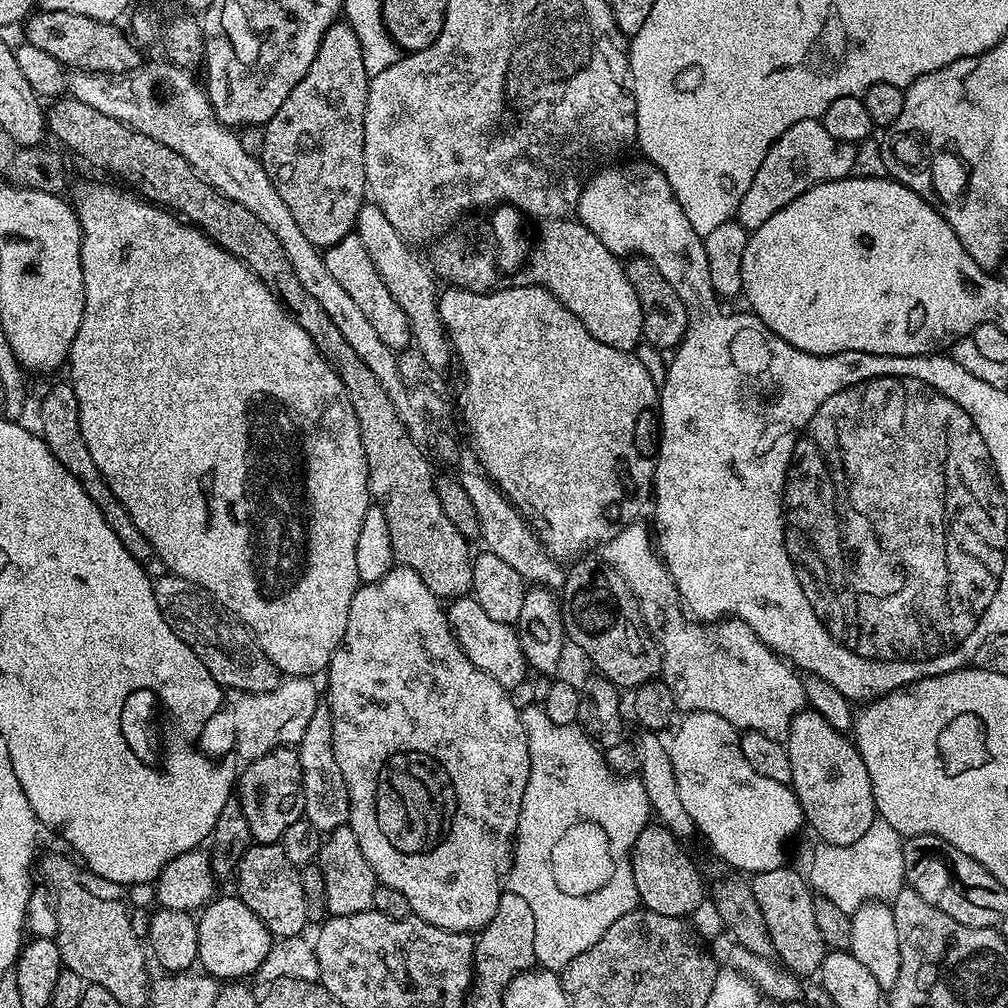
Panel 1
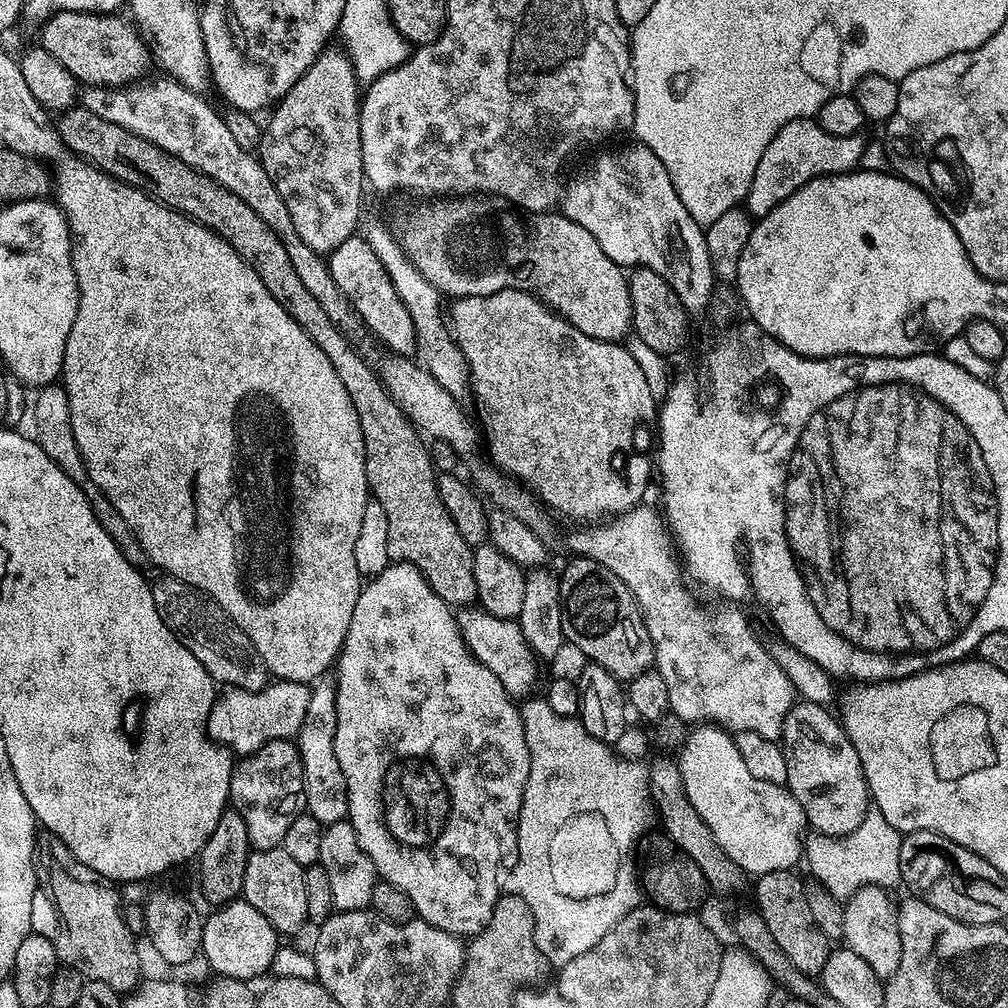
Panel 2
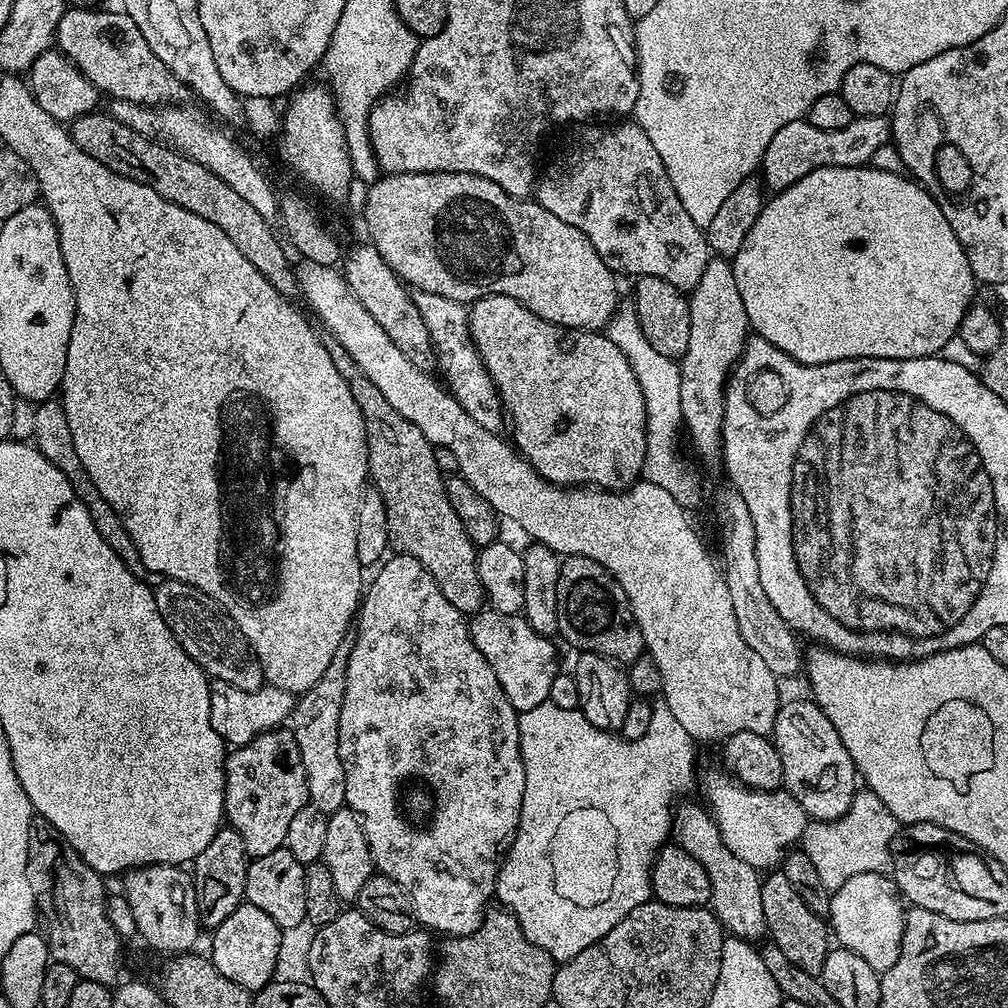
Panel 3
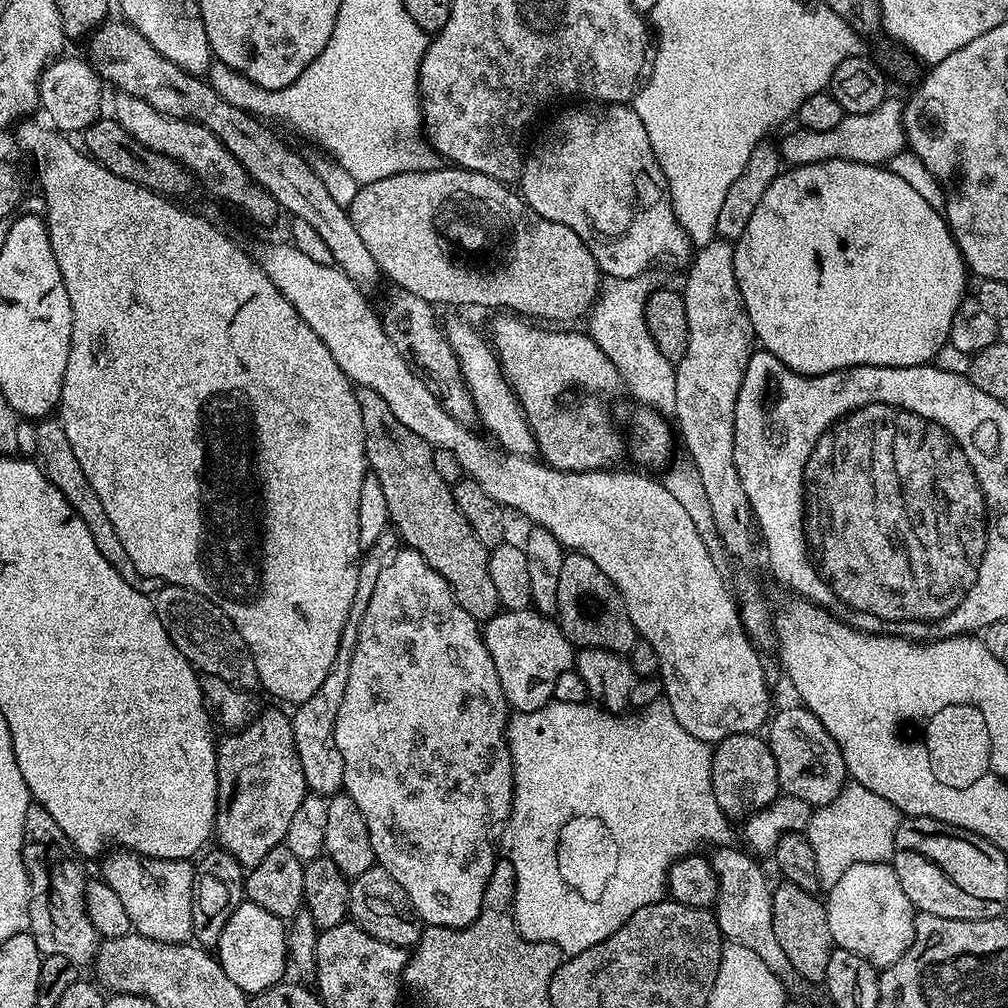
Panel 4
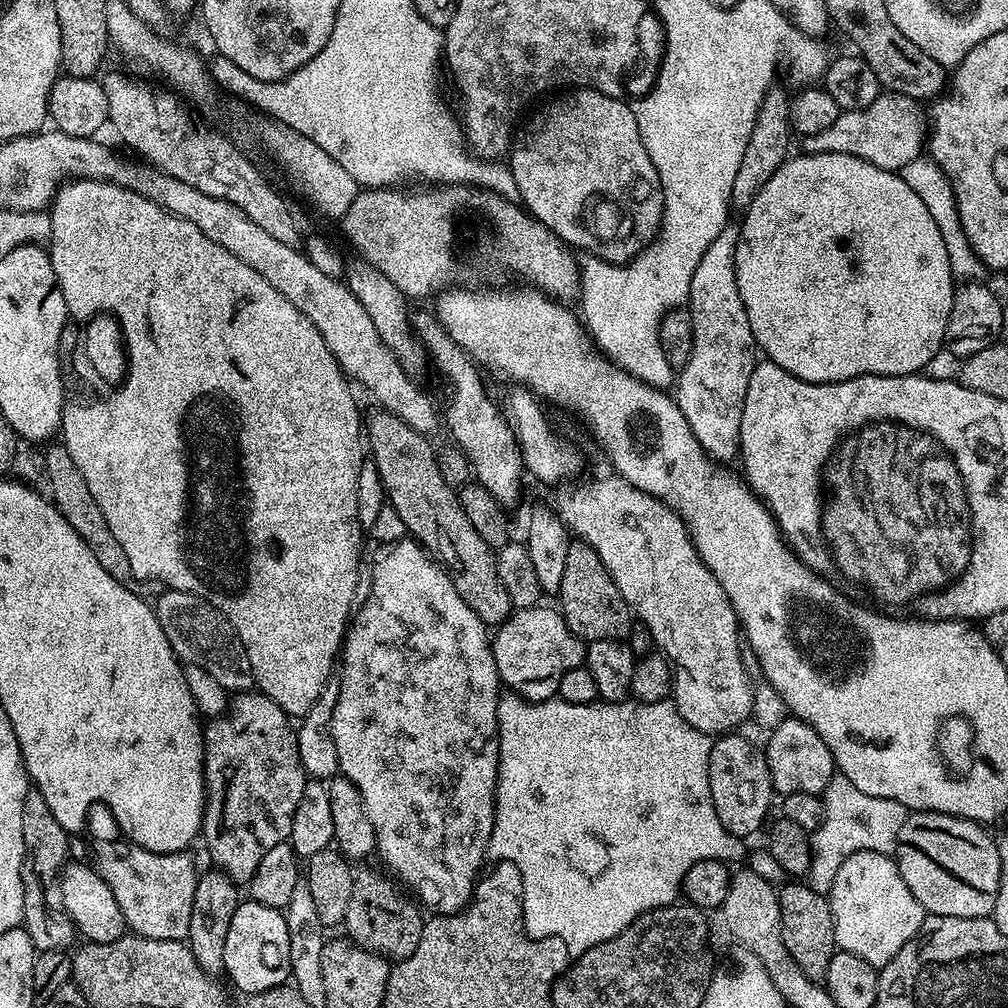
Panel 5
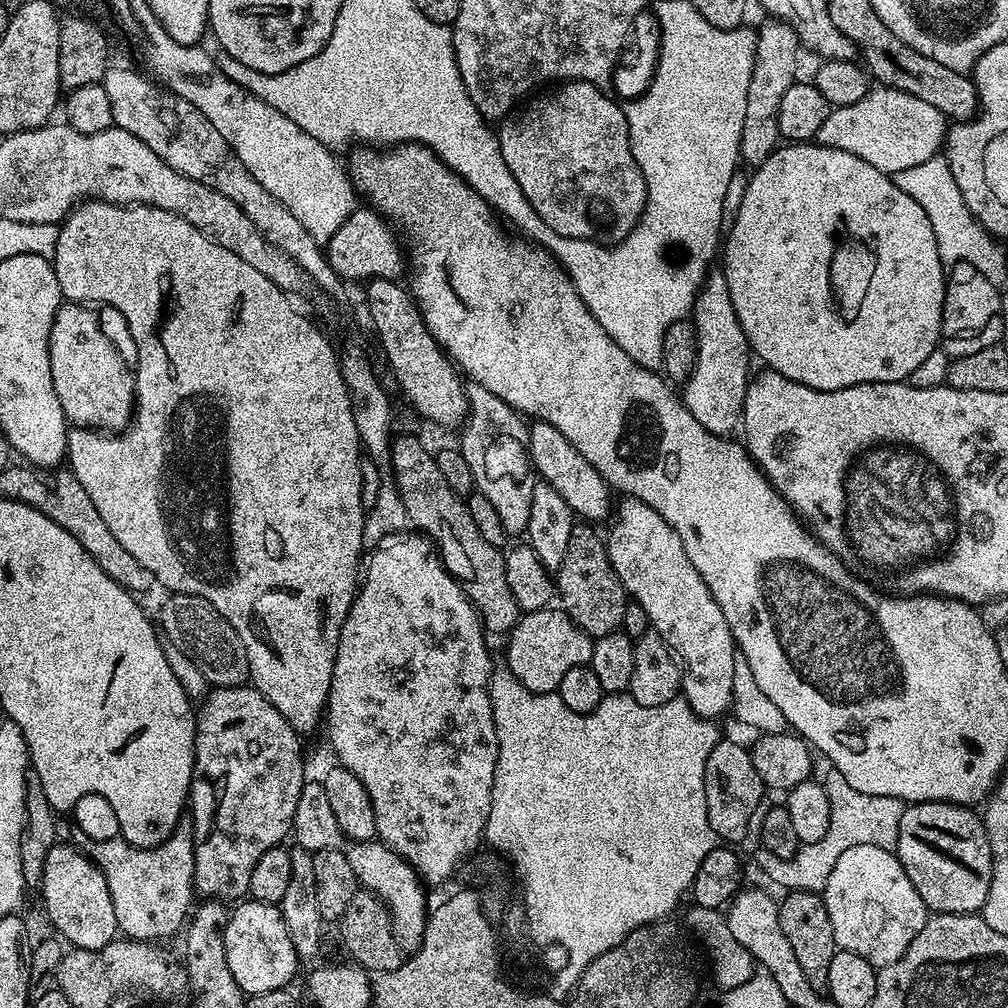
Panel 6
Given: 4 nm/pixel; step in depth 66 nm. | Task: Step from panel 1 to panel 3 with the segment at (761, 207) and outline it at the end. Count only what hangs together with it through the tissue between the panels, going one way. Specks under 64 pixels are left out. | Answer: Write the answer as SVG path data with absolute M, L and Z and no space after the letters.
M887 115L858 116L852 119L850 126L842 126L842 130L818 130L818 126L810 126L807 118L795 120L782 126L782 130L770 138L770 146L766 146L762 161L763 187L777 193L798 182L798 178L806 178L810 170L826 166L859 168L867 165L874 150L889 143L889 140L890 120Z

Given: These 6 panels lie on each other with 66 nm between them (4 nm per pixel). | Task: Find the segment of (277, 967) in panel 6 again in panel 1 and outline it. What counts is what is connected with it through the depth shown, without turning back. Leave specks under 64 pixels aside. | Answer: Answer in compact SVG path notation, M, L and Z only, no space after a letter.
M239 895L224 896L213 899L199 913L198 916L198 964L207 975L215 976L220 982L236 982L241 978L248 978L251 974L259 973L262 962L266 962L266 954L270 954L274 937L271 932L266 930L266 926L262 922L262 918L258 918L258 914L254 914L254 910L250 910L250 906L246 906L246 902L240 900Z

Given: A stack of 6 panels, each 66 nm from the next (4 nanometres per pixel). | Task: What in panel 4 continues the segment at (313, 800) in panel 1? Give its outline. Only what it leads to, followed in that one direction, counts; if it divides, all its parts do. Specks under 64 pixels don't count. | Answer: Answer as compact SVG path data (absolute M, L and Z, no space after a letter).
M389 530L383 532L378 542L374 542L363 553L358 570L358 587L354 589L354 603L350 605L346 626L342 626L342 638L338 642L338 654L334 654L334 666L330 666L330 671L326 673L322 686L318 686L318 691L310 698L306 698L306 702L295 705L291 713L294 742L298 750L298 758L302 762L302 774L308 783L308 792L317 796L331 798L344 787L342 754L338 754L338 746L334 742L338 706L342 706L342 698L346 694L346 682L350 679L350 658L354 658L354 646L358 646L358 626L362 626L366 605L374 595L374 586L378 583L382 570L386 570L386 566L394 562L401 547L400 535L394 530Z

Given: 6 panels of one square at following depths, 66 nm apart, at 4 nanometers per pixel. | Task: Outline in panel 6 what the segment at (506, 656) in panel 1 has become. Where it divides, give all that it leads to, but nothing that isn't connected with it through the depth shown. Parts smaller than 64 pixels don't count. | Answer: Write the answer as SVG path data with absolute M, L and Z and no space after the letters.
M560 606L525 612L512 631L507 633L506 667L531 692L556 692L562 677L573 668L592 663L593 637L588 636Z

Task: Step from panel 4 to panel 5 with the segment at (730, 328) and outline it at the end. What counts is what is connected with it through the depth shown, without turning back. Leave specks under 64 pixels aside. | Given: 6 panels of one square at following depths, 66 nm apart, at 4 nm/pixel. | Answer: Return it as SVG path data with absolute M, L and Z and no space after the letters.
M730 222L726 225L722 234L718 234L718 238L714 238L714 242L706 246L706 254L702 254L698 270L694 270L694 278L690 278L690 294L686 307L692 315L694 350L690 350L690 362L686 362L686 366L679 369L674 380L676 405L682 410L704 453L717 462L737 459L742 410L746 406L746 386L750 386L750 374L754 374L758 363L756 339L750 330L750 318L746 318L746 306L742 306L742 294L738 294L738 278L734 274L734 254L739 237L739 223Z

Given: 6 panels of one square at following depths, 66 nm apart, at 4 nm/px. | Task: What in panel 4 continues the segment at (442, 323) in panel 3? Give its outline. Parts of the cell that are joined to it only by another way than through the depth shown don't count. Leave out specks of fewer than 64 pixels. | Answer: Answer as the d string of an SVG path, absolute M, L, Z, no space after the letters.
M452 316L443 321L444 337L450 342L454 354L460 363L460 373L464 384L468 387L470 398L476 407L476 419L492 434L491 439L499 445L503 451L510 452L514 456L535 457L536 439L530 430L528 420L520 408L518 398L512 392L508 379L500 369L500 360L497 359L487 339L484 340L476 333L475 328L467 324L460 316Z

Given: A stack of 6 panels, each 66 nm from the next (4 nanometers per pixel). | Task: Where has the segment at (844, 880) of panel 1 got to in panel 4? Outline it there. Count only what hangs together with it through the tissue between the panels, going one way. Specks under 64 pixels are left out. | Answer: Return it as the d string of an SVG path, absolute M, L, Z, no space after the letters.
M855 782L845 783L834 802L819 805L812 813L806 835L810 846L814 846L821 889L832 888L858 862L889 863L901 819L899 810L882 794L874 794L874 790L866 790L866 786Z

